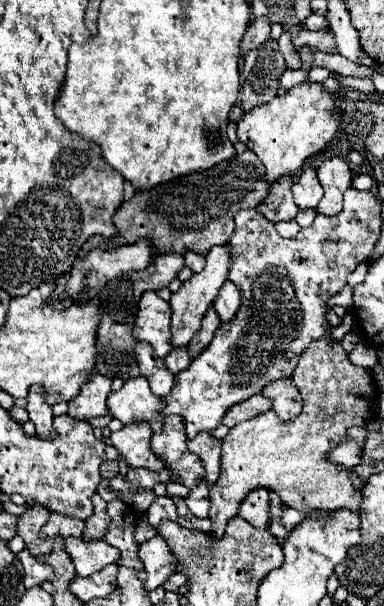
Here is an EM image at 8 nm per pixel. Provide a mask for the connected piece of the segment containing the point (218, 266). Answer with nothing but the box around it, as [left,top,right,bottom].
[169,244,231,346]

